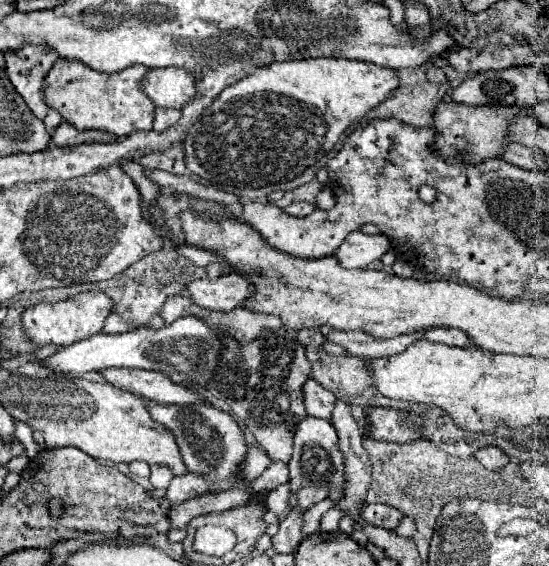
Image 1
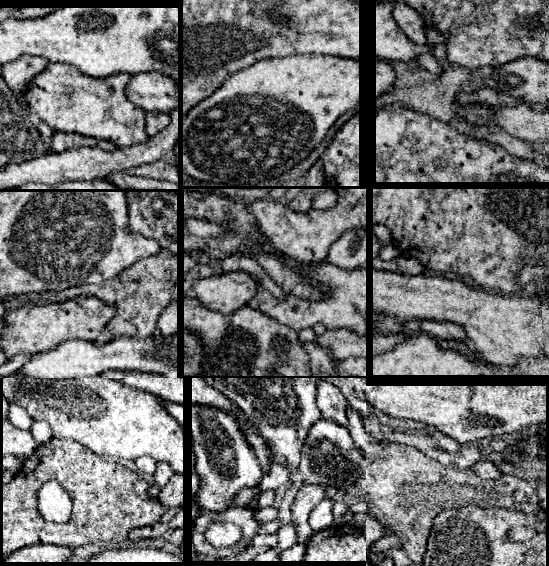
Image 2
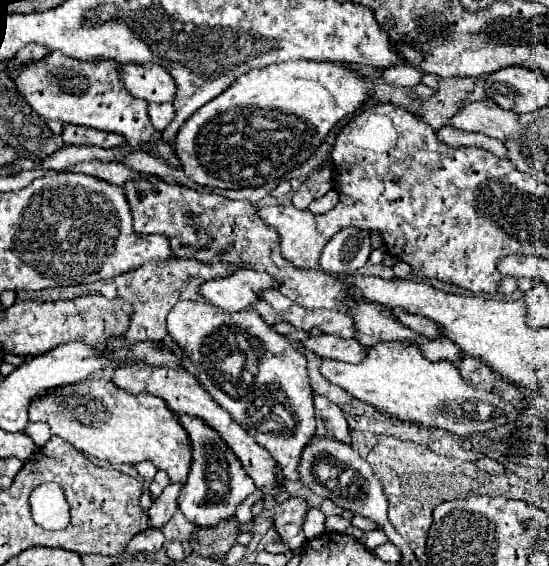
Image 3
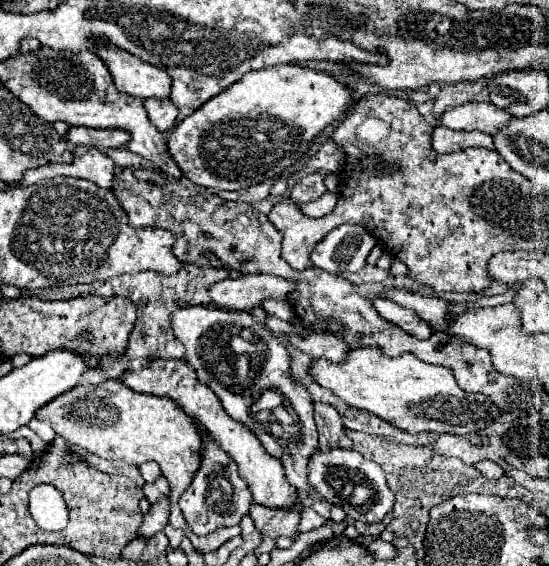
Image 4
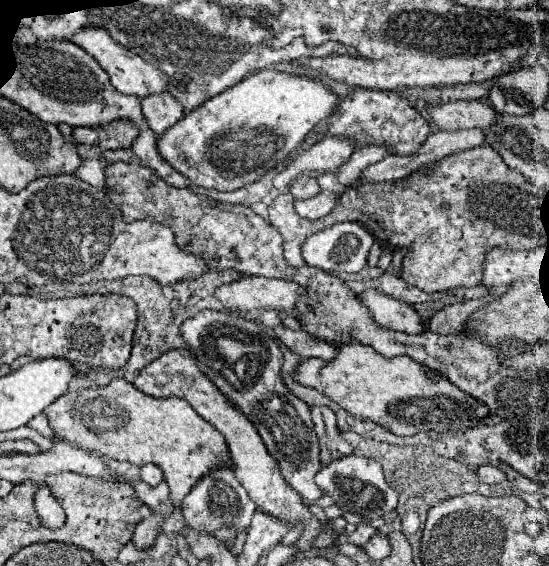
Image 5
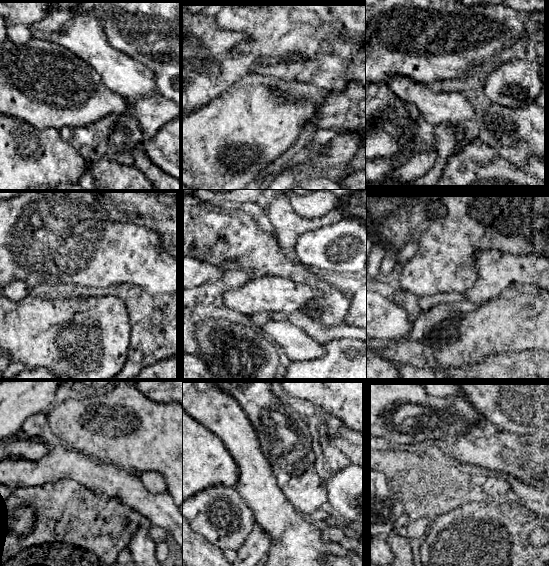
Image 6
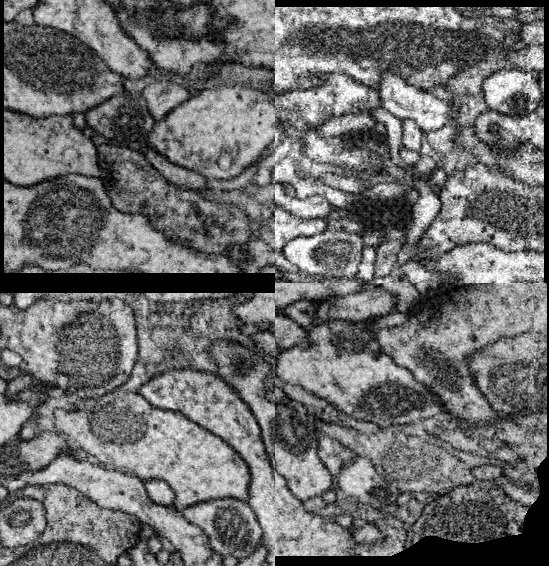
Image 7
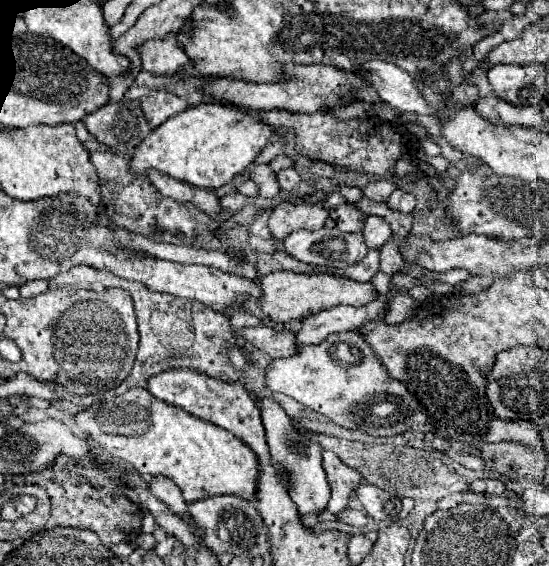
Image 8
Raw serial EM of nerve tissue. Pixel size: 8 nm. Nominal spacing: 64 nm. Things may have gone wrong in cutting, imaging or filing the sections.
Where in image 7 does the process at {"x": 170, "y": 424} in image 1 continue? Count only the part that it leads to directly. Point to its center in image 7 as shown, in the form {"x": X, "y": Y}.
{"x": 233, "y": 528}

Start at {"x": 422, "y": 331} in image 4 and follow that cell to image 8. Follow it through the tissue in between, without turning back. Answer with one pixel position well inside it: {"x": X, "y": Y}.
{"x": 315, "y": 329}

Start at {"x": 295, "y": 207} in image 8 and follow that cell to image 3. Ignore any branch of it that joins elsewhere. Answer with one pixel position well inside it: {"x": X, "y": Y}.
{"x": 451, "y": 212}

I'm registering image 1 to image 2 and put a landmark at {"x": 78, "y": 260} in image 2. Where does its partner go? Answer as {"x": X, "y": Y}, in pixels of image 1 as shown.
{"x": 85, "y": 257}

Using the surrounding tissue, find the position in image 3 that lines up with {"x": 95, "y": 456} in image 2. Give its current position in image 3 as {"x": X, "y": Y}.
{"x": 92, "y": 461}

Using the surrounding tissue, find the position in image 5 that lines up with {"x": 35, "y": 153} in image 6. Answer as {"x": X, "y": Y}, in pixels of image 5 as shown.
{"x": 39, "y": 150}

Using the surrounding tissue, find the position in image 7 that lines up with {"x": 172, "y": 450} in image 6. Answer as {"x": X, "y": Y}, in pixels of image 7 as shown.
{"x": 173, "y": 455}

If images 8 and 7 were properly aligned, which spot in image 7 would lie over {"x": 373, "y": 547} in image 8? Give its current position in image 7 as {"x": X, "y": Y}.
{"x": 371, "y": 537}

